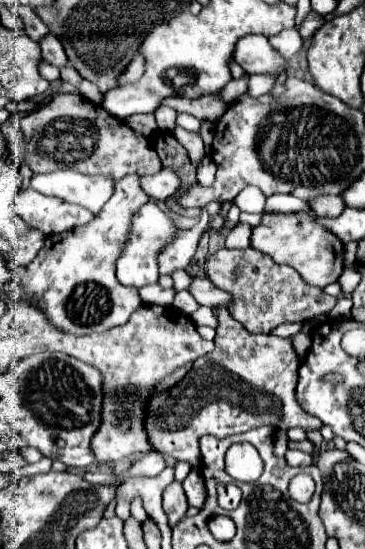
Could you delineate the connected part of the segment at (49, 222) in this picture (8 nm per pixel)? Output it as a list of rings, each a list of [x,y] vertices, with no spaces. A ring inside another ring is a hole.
[[[22,189],[16,197],[16,213],[44,235],[62,233],[66,229],[86,225],[94,219],[84,207],[66,203],[58,197],[40,195],[34,189]]]

